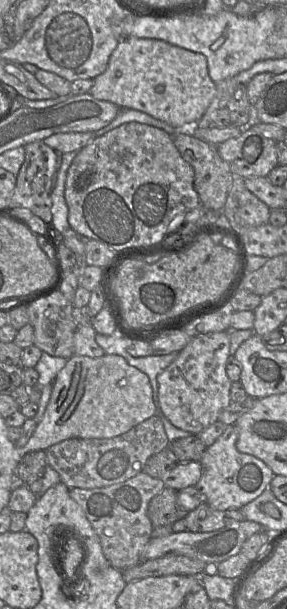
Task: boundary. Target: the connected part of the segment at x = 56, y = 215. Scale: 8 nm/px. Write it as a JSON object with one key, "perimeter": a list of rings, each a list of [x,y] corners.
{"perimeter":[[[72,151],[62,154],[61,166],[58,171],[58,177],[55,187],[53,188],[51,193],[51,223],[60,233],[70,228],[68,223],[68,207],[64,198],[64,191],[67,170],[70,167],[72,160],[75,158],[77,153],[78,151]]]}

